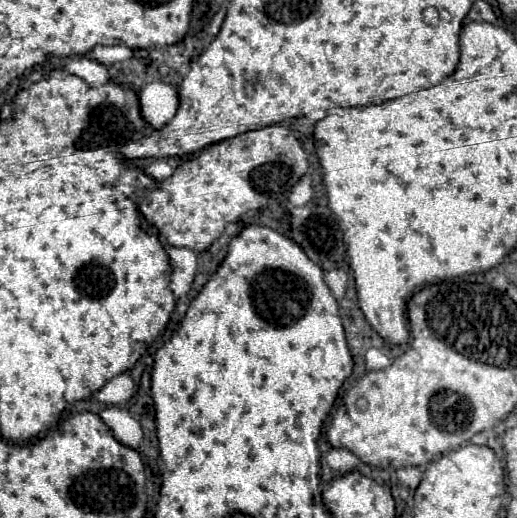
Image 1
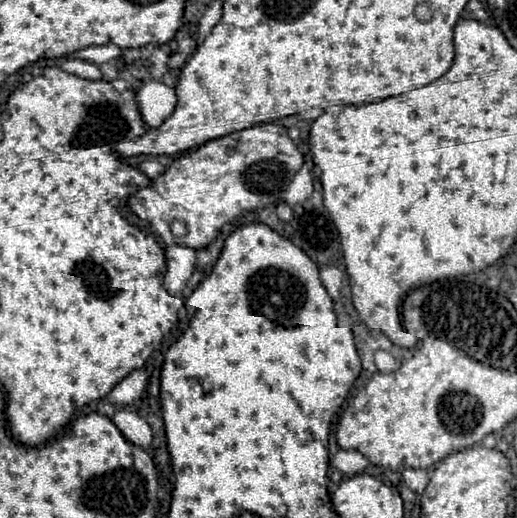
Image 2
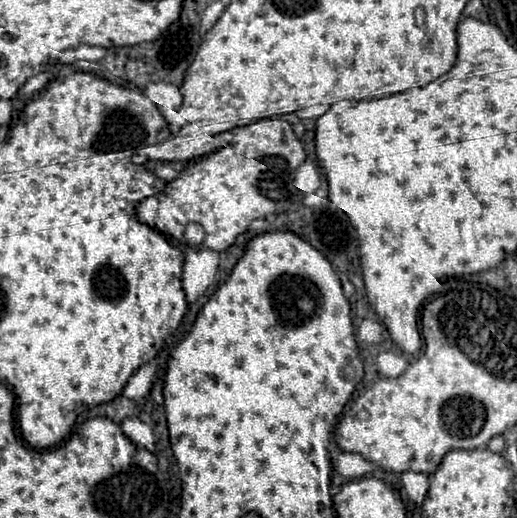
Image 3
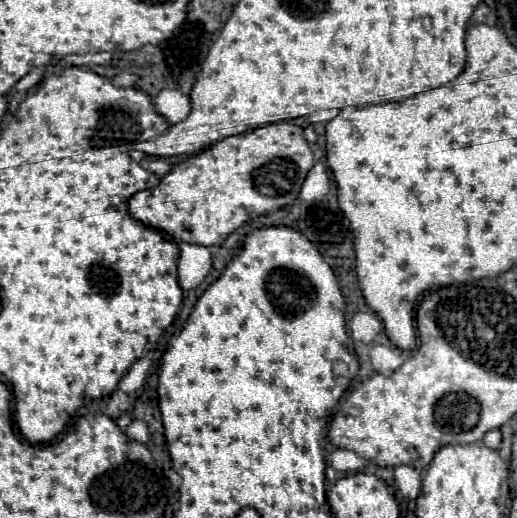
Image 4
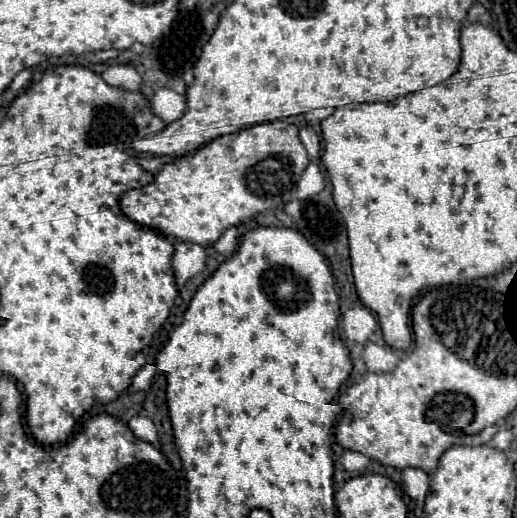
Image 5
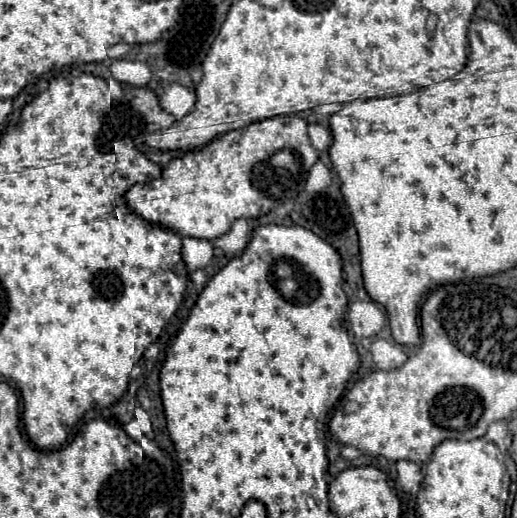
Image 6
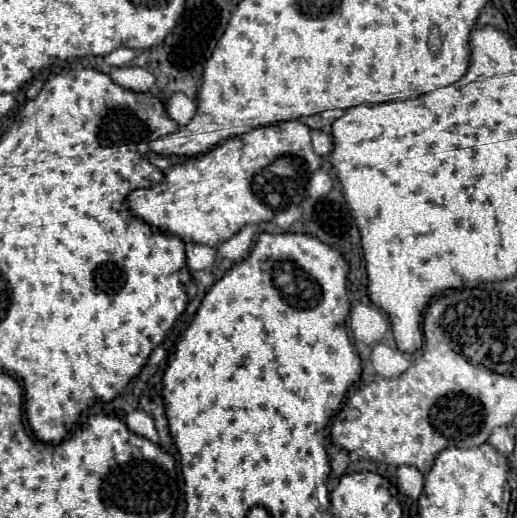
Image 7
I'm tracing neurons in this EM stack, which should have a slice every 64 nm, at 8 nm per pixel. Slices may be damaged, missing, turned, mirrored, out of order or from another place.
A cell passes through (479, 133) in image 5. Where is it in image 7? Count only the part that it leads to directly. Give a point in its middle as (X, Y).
(452, 190)

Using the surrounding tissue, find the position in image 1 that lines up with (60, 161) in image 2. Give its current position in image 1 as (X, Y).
(67, 162)

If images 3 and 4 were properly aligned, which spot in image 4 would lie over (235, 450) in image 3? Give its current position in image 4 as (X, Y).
(228, 445)

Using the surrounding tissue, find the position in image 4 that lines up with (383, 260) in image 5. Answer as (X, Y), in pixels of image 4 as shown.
(390, 261)

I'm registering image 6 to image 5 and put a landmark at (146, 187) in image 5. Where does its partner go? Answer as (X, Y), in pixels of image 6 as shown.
(152, 182)

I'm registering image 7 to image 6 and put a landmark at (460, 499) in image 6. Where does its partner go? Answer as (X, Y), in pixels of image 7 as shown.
(461, 505)

